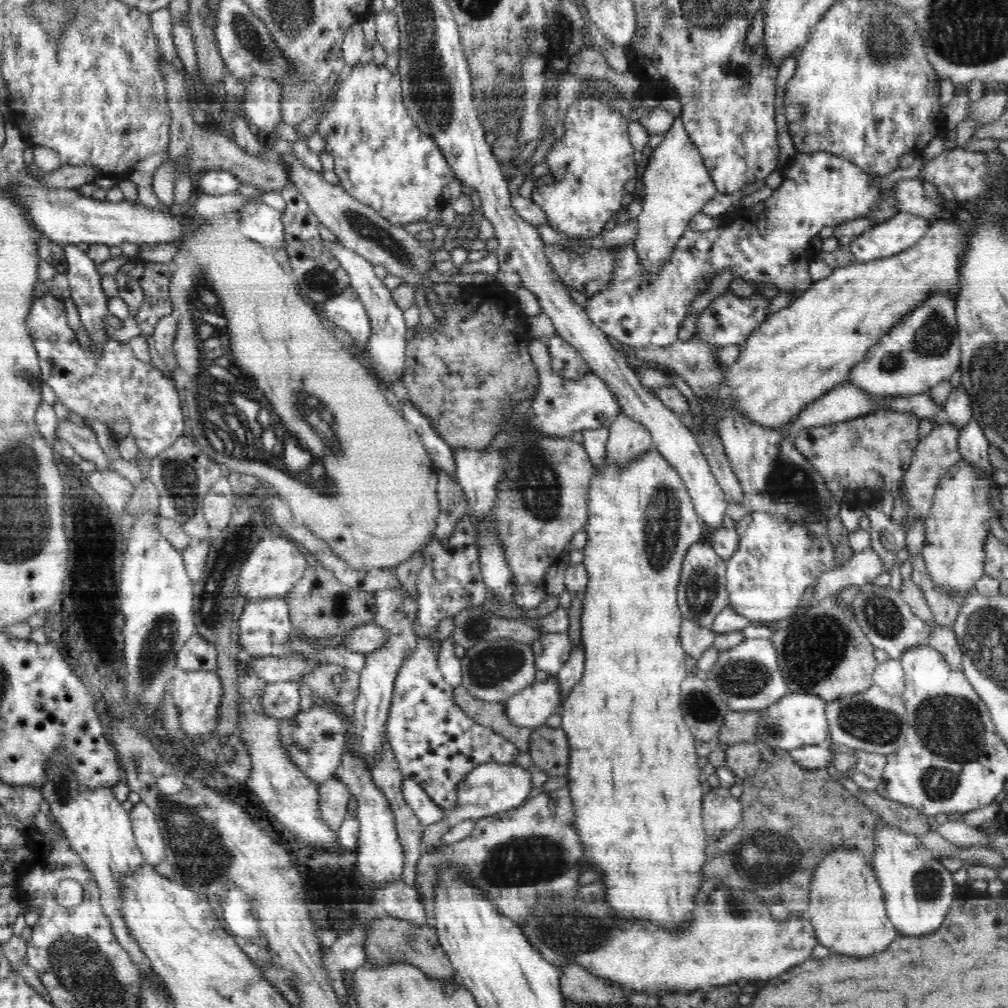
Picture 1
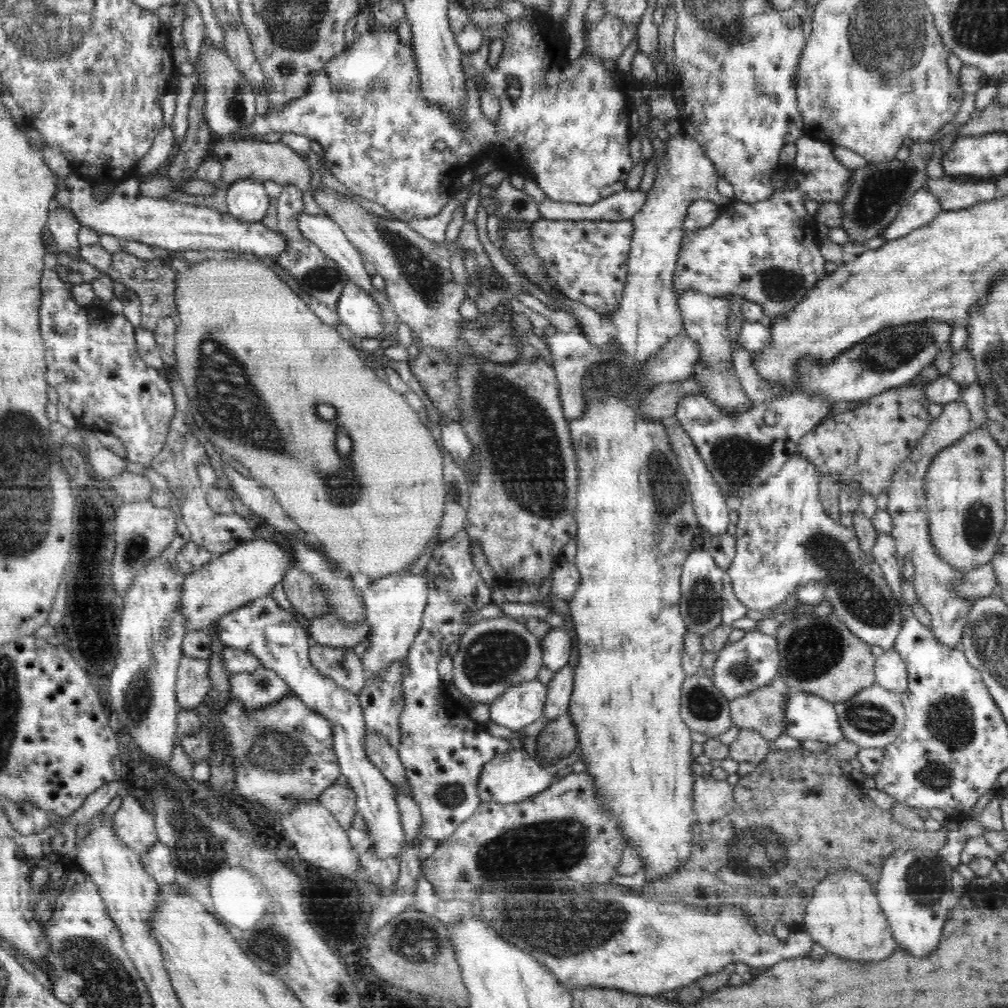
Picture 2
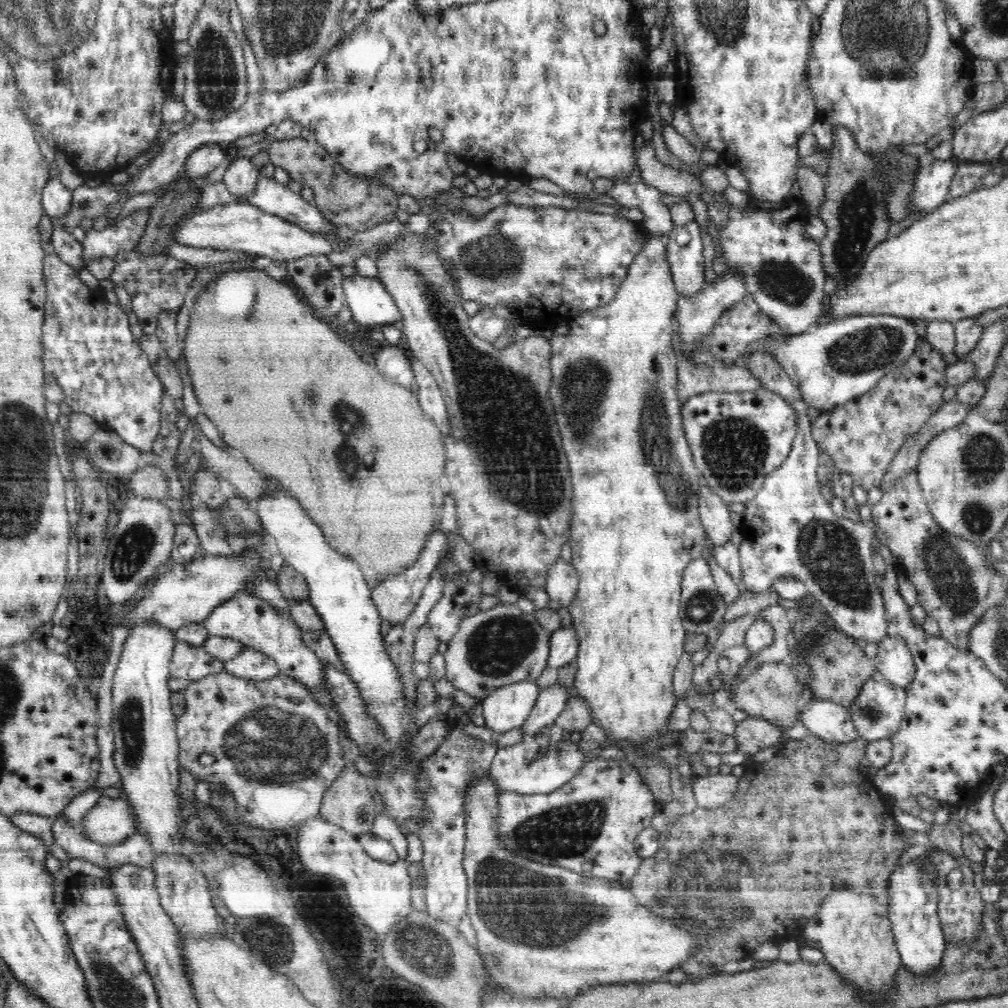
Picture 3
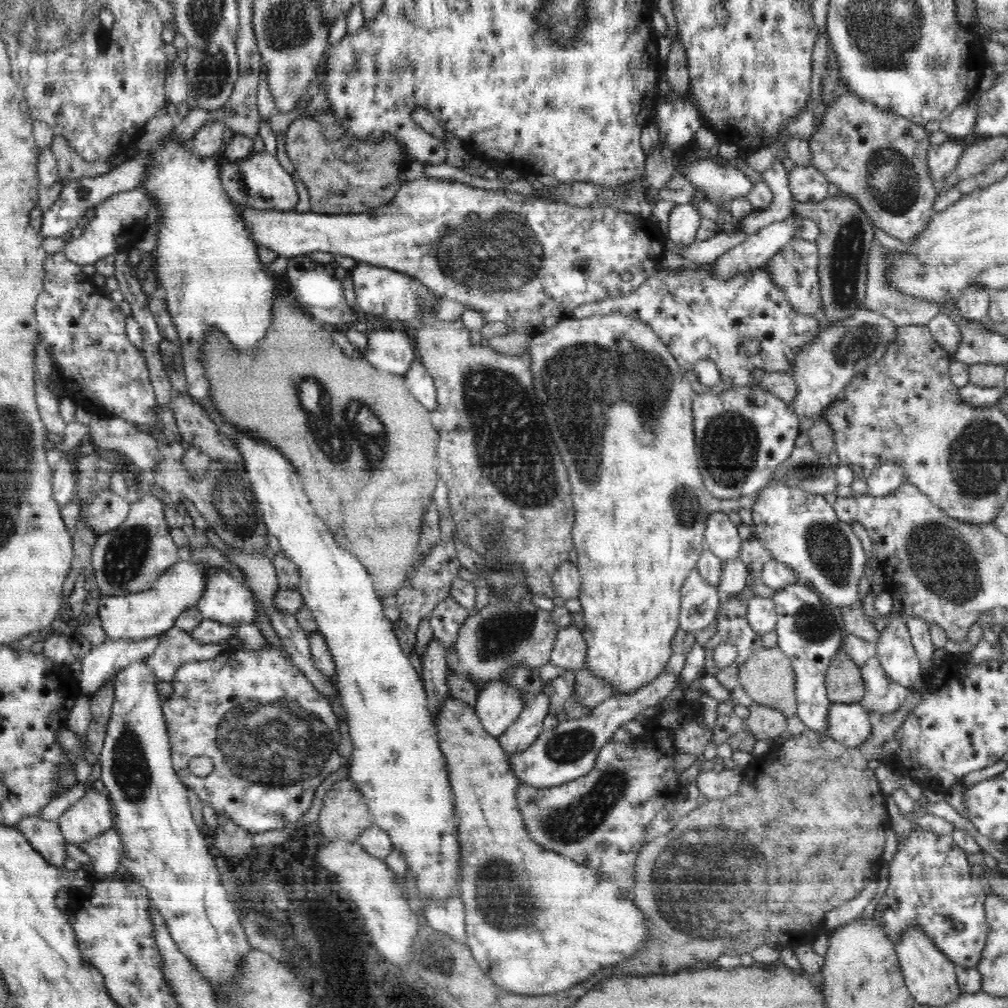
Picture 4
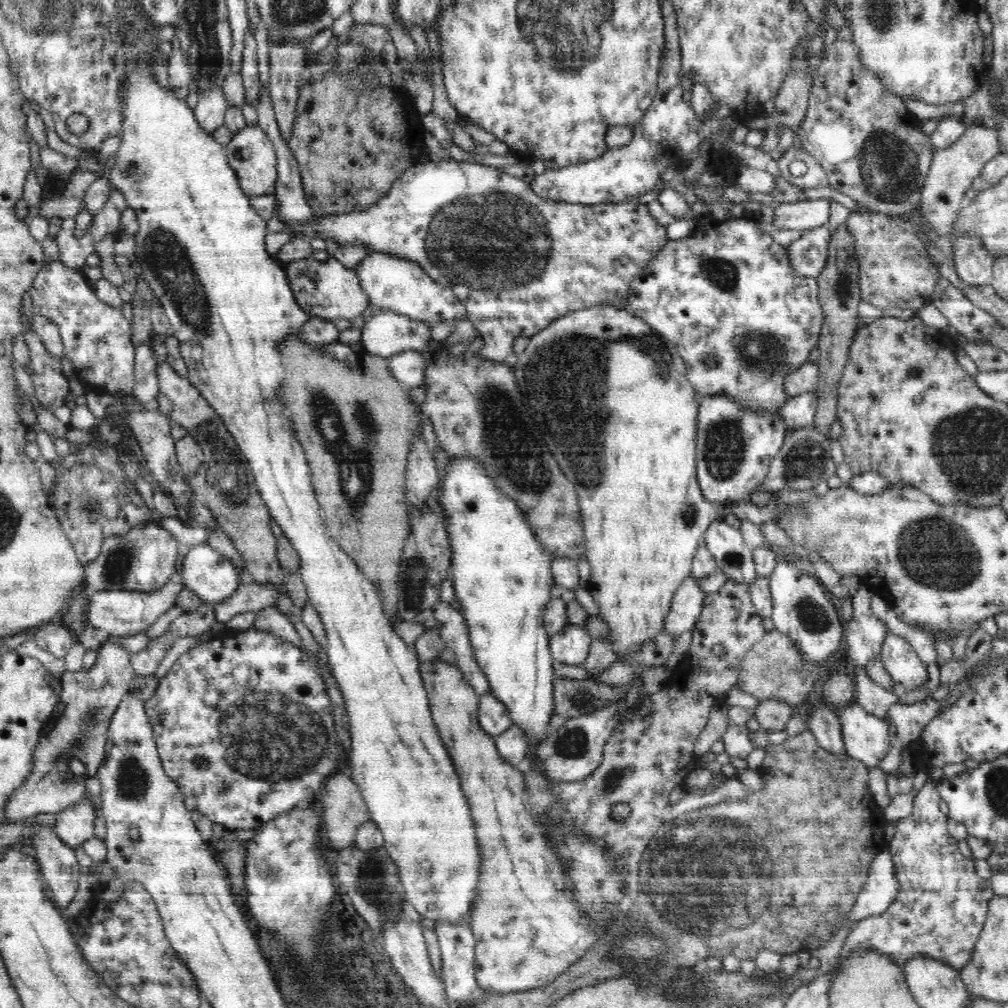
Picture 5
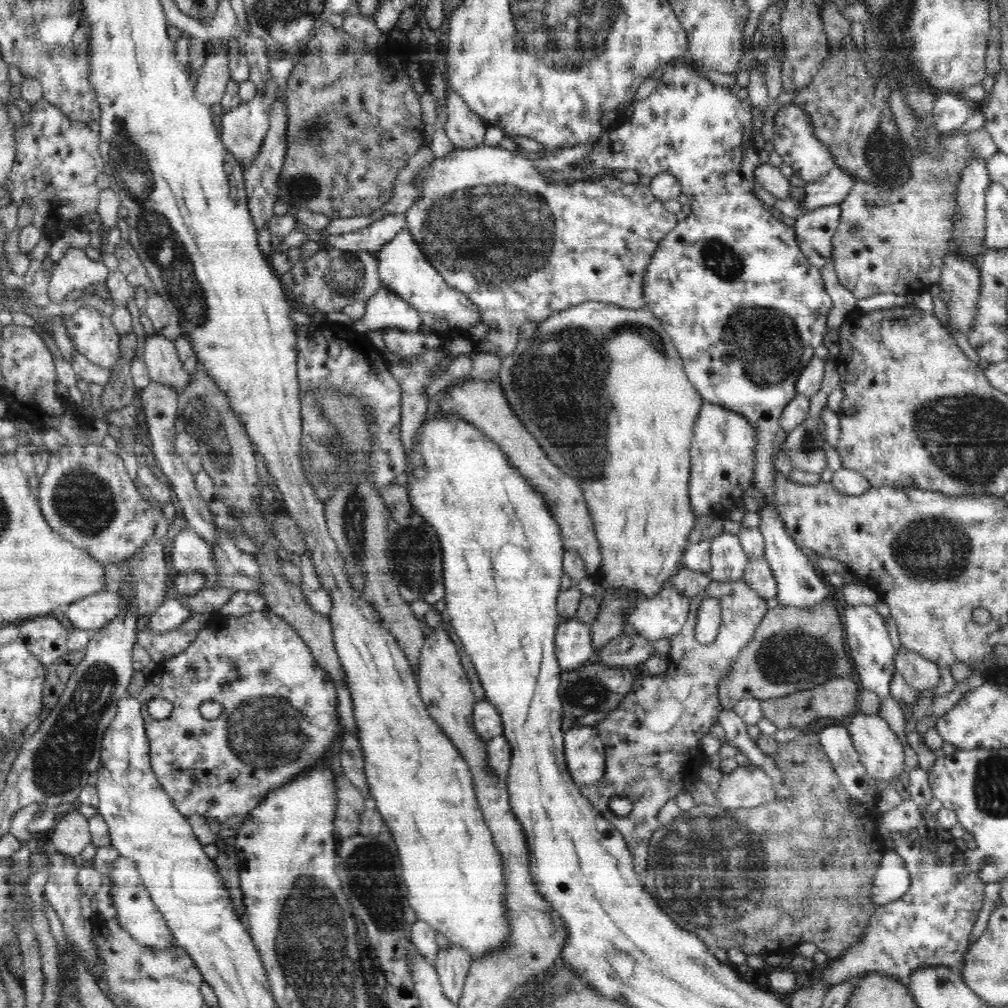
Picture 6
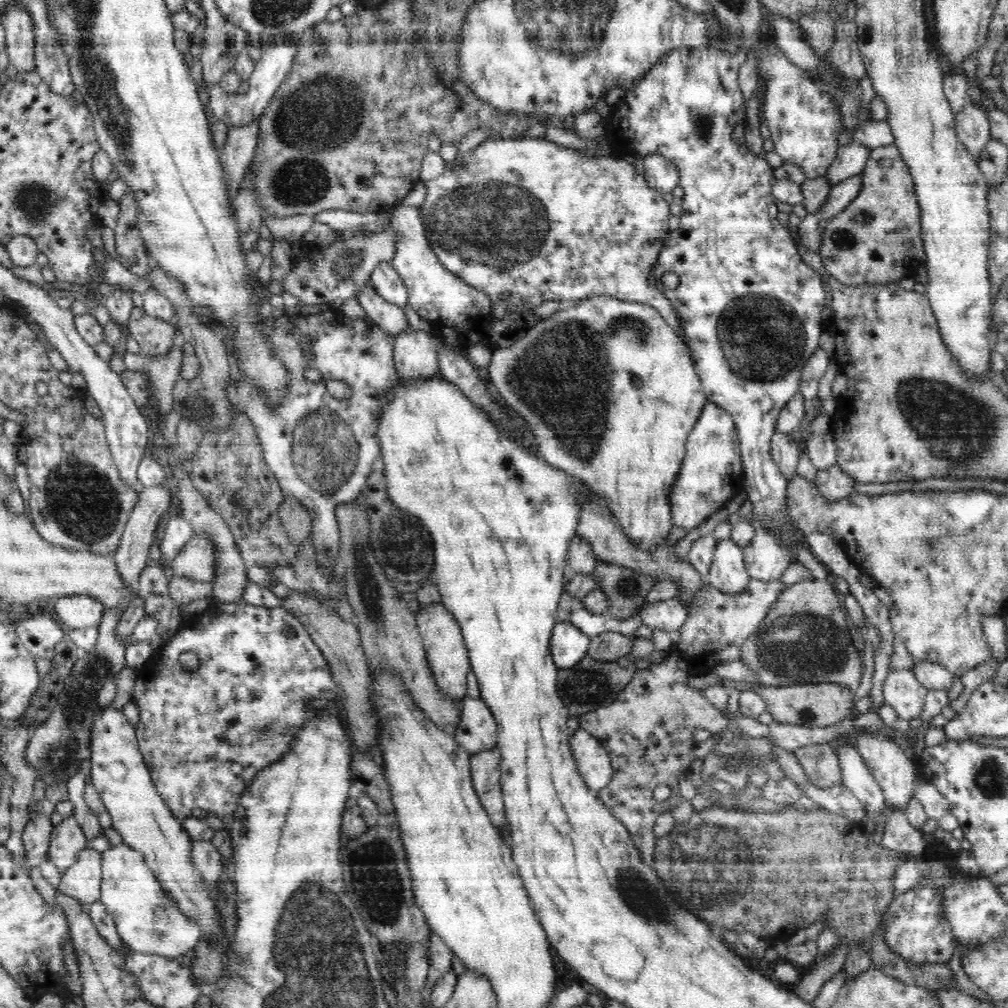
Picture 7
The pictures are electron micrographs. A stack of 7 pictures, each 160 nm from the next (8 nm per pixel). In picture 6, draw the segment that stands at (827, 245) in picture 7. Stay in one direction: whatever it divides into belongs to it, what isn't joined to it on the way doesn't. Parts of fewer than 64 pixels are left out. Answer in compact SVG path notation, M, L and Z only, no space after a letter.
M985 127L981 129L974 130L967 133L952 133L949 137L944 135L943 144L941 145L941 150L939 150L939 156L932 159L930 155L926 157L920 156L919 158L912 158L910 162L910 180L906 180L906 184L902 184L900 188L893 188L892 186L874 185L868 182L856 182L852 191L848 194L841 202L841 216L839 221L839 226L837 231L832 237L832 254L831 262L834 264L836 274L840 284L850 291L854 297L858 300L872 297L876 294L890 294L895 293L898 295L905 294L922 294L922 292L929 291L929 288L934 284L939 284L941 275L941 268L943 267L943 260L945 256L952 250L952 230L954 229L954 223L952 223L952 216L956 214L957 209L957 196L958 196L958 184L962 180L962 170L964 167L968 166L968 162L975 158L975 160L985 160L990 159L996 152L998 152L997 145L994 143L994 139L991 134L986 130Z

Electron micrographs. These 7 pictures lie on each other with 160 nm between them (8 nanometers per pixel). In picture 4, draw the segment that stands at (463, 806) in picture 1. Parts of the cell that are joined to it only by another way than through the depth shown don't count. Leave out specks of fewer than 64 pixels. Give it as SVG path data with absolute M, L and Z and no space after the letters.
M662 673L644 688L638 688L632 694L620 694L608 698L600 706L591 710L588 716L559 722L552 729L542 732L534 742L520 754L510 754L509 764L520 779L521 784L536 788L555 787L571 780L588 775L595 767L600 749L610 743L616 730L622 724L634 720L637 715L649 707L659 705L670 696L680 676L672 673Z

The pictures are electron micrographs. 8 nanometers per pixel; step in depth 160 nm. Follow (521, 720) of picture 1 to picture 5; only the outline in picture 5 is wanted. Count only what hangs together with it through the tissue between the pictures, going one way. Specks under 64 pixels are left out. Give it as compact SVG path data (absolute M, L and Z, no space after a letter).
M491 692L480 696L478 716L480 726L488 735L497 736L513 725L506 707Z

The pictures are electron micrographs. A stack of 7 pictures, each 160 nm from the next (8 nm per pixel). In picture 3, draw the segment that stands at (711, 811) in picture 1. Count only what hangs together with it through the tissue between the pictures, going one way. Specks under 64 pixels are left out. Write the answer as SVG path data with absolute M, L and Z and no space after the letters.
M716 774L695 778L693 793L698 807L716 811L724 803L732 800L737 791L738 776L734 774Z

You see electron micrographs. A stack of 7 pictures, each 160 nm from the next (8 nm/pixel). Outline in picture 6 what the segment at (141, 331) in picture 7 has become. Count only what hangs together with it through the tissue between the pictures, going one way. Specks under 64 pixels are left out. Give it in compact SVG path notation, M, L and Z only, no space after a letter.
M160 333L150 334L145 338L142 356L151 380L174 387L178 394L193 383L196 373L192 375L183 369L172 339Z

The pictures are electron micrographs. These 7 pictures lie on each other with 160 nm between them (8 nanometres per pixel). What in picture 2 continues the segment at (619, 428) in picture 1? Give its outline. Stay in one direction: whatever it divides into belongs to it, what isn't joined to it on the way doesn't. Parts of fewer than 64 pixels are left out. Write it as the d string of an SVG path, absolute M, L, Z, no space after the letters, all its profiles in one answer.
M694 374L681 381L672 381L656 385L646 398L640 400L638 411L642 417L664 421L672 418L676 412L678 402L690 394L700 395L702 385L696 381Z

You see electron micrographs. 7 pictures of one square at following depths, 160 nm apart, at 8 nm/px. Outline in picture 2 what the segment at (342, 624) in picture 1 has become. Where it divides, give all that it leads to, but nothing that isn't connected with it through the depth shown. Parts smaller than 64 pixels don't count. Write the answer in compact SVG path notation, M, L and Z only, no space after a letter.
M290 568L284 573L281 583L292 608L306 619L331 613L321 586L307 572Z

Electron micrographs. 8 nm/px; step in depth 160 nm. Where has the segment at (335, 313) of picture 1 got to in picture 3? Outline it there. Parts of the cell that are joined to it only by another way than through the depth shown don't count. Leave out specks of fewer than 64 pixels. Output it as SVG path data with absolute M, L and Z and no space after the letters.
M356 274L344 277L343 290L345 304L362 332L368 325L386 326L401 321L402 313L380 278Z

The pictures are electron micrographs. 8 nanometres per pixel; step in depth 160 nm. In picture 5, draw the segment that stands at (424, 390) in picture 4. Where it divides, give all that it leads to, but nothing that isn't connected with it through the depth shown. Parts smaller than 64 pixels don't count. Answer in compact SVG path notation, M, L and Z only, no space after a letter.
M403 350L387 358L390 372L406 388L425 384L424 372L428 364L422 351L417 350Z

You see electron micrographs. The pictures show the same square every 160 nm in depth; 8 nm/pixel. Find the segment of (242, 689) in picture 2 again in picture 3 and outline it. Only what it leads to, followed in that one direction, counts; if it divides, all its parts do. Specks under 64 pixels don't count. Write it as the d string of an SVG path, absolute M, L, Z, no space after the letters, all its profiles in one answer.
M243 646L242 652L225 662L225 668L229 674L263 681L278 675L279 667L276 660L269 658L262 652L257 652L248 646Z

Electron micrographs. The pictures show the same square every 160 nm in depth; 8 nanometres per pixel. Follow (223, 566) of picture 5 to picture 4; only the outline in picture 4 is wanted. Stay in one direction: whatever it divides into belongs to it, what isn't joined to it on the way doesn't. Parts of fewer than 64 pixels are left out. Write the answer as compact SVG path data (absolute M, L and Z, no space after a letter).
M204 563L206 588L195 607L204 619L214 620L229 626L256 624L256 605L253 592L223 567Z

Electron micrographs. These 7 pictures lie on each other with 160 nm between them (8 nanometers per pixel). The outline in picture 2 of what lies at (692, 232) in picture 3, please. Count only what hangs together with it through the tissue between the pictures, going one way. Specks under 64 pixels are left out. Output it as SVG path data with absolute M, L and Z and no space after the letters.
M688 290L678 298L677 303L683 316L684 334L690 335L702 349L693 373L696 381L702 385L700 394L710 397L728 415L743 413L748 407L756 405L745 395L732 364L727 319L731 310L729 302L724 297L707 296L704 292Z

